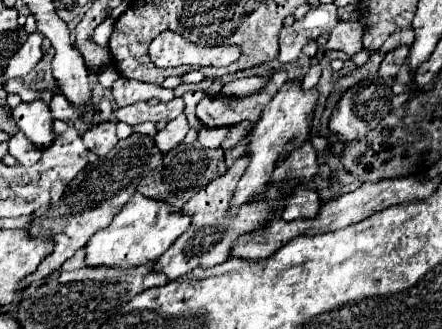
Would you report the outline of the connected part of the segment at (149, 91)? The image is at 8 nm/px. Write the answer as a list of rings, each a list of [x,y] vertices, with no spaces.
[[[118,79],[112,87],[112,95],[114,95],[114,101],[118,107],[132,105],[136,101],[148,101],[152,97],[160,99],[162,103],[168,103],[176,97],[174,89],[164,89],[164,87],[158,87],[152,83],[130,81],[130,79]]]

